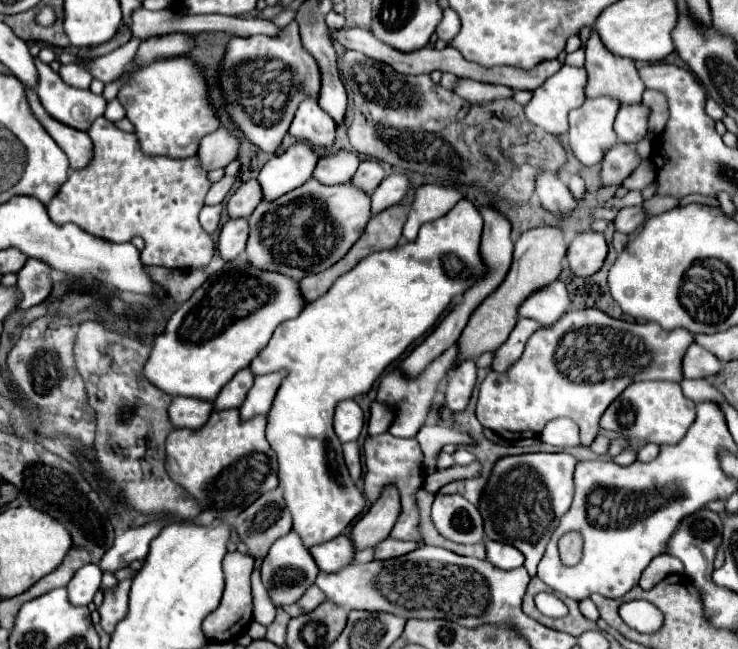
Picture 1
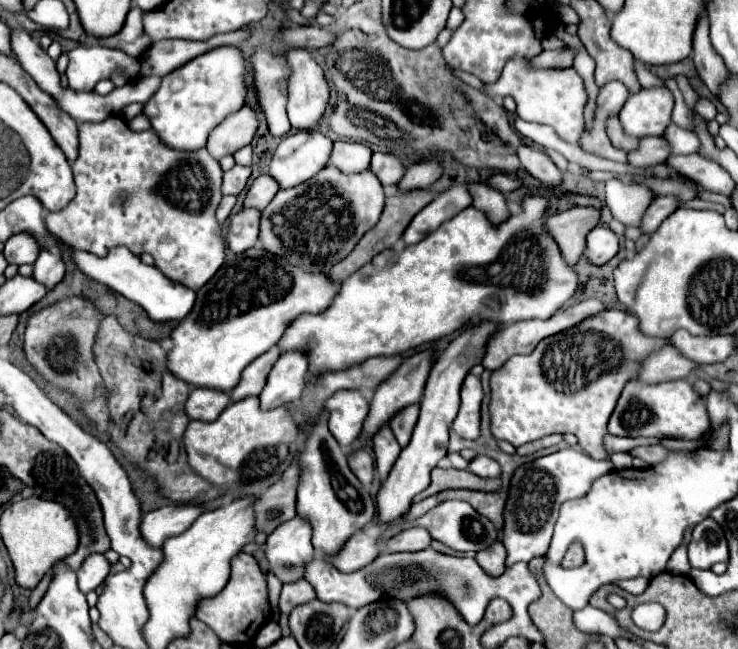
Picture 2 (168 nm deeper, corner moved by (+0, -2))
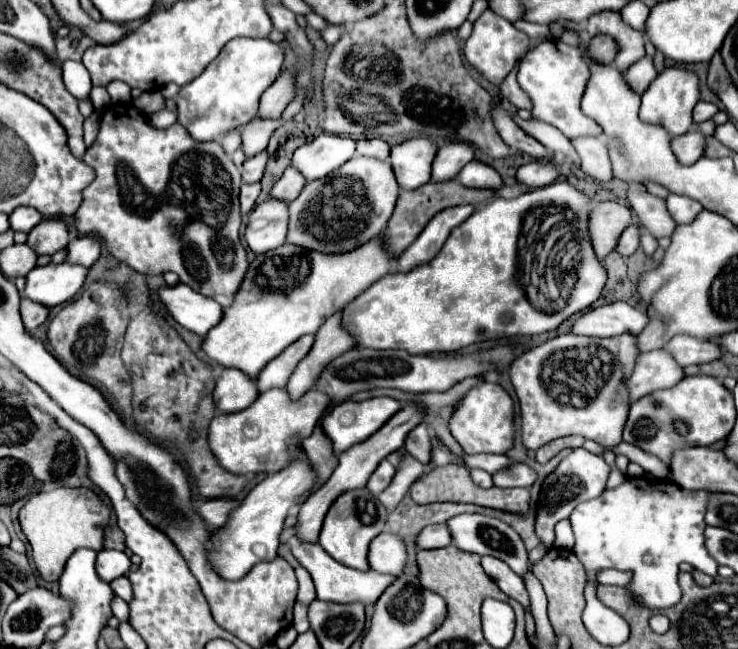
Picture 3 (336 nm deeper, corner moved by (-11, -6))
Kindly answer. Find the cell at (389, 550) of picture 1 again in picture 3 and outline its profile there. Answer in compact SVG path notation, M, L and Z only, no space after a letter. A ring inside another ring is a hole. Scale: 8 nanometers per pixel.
M433 524L421 530L419 538L417 538L419 548L443 548L447 544L451 544L451 534L447 530L447 524Z

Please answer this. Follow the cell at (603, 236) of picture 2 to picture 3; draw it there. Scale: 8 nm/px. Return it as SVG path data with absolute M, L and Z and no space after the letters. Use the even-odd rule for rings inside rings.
M631 224L619 238L619 244L617 244L617 252L621 256L631 256L635 250L639 248L639 226L637 224Z

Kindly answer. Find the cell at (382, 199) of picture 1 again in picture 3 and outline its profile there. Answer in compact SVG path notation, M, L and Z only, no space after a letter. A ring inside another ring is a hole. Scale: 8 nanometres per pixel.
M451 142L439 148L433 162L433 180L453 180L459 170L473 160L473 146L469 142Z

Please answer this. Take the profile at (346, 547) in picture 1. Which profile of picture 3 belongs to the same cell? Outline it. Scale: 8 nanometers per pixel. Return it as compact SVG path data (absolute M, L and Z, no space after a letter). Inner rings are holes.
M381 532L369 548L369 564L373 570L399 576L407 566L405 540L391 532Z

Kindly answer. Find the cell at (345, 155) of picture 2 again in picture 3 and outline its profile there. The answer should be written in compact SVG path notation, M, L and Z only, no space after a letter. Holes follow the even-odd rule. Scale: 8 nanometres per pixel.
M363 138L357 142L357 154L359 156L373 156L377 160L389 158L391 146L379 138Z

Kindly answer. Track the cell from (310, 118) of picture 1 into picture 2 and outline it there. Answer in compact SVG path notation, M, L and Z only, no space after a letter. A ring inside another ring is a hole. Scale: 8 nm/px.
M286 48L284 54L288 54L288 64L292 66L292 78L288 84L288 98L290 98L288 100L288 118L290 118L290 124L296 130L314 130L318 126L318 122L322 120L326 106L328 106L328 98L330 98L330 88L326 84L324 72L306 50Z

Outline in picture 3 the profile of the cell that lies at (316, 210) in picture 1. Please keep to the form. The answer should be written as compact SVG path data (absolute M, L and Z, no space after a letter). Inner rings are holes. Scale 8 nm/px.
M353 156L335 172L307 182L299 198L291 202L287 242L325 254L349 252L381 234L393 214L397 198L399 184L387 160L379 162L377 158Z

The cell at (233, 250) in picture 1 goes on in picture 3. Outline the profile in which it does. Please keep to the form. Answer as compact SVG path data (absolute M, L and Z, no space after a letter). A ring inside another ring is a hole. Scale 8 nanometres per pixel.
M267 198L257 204L247 222L245 240L251 252L263 254L285 244L287 238L287 202Z

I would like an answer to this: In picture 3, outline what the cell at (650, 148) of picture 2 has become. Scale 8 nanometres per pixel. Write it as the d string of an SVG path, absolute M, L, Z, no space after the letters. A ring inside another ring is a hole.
M691 130L683 136L677 136L671 142L671 146L673 146L673 152L675 152L675 156L679 158L681 164L693 164L703 156L705 146L707 146L705 140L707 138L699 130Z

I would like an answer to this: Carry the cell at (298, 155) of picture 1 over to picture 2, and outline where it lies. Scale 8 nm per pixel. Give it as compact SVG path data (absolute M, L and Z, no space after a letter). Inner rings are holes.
M298 132L286 136L274 152L270 176L276 178L280 188L292 188L316 176L326 164L332 150L332 140L320 132Z

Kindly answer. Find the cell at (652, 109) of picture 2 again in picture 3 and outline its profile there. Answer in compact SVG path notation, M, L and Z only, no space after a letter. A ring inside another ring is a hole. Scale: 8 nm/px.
M671 66L659 72L651 86L643 92L639 118L649 124L659 124L671 132L671 136L681 136L693 128L693 106L699 102L699 78L695 72Z

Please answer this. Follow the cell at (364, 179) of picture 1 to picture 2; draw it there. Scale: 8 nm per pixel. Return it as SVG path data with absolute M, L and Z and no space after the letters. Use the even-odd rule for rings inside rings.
M378 152L372 156L370 170L378 176L382 186L394 186L404 174L404 166L402 166L402 162L396 156L378 154Z

